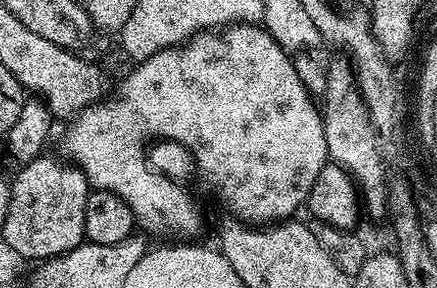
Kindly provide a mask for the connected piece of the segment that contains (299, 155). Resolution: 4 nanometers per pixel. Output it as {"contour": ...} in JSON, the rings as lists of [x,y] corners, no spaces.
{"contour":[[[234,23],[231,27],[220,30],[202,31],[199,35],[191,38],[179,47],[167,47],[162,51],[156,51],[154,57],[141,59],[135,64],[136,67],[120,83],[120,88],[100,100],[98,103],[92,103],[85,107],[83,111],[78,112],[74,118],[67,124],[64,131],[64,151],[69,155],[71,162],[79,167],[80,172],[87,177],[89,188],[98,191],[109,191],[118,193],[130,205],[134,213],[137,224],[145,232],[153,231],[156,235],[181,235],[181,240],[188,241],[191,235],[196,235],[200,231],[200,207],[192,200],[192,195],[187,191],[187,186],[181,185],[175,179],[168,179],[164,175],[159,175],[153,171],[148,161],[148,151],[150,141],[159,141],[169,139],[175,143],[181,143],[191,153],[194,160],[194,167],[197,172],[200,171],[208,178],[208,183],[224,198],[224,203],[229,207],[231,214],[235,218],[248,225],[271,225],[281,221],[288,221],[293,218],[296,210],[303,208],[308,201],[308,194],[318,181],[318,173],[328,166],[330,160],[328,150],[326,149],[326,133],[324,132],[324,117],[321,108],[312,100],[312,95],[308,92],[308,87],[304,84],[304,79],[300,76],[298,68],[292,64],[293,56],[287,51],[283,51],[270,37],[270,33],[264,30],[263,26],[256,23]]]}

